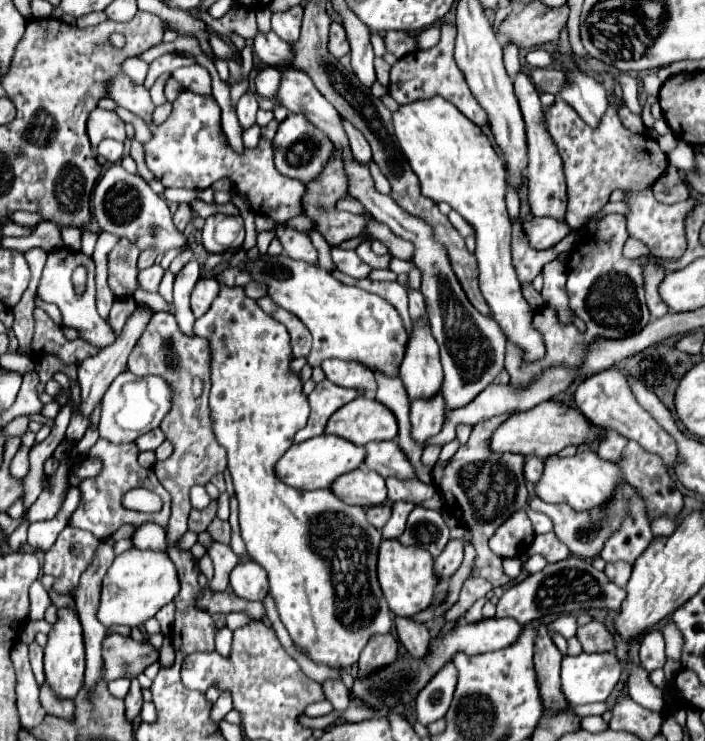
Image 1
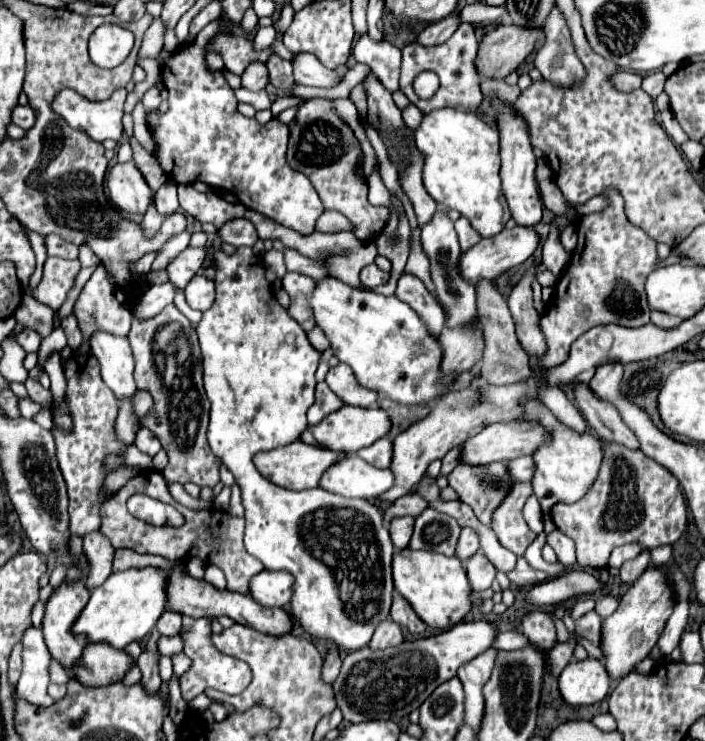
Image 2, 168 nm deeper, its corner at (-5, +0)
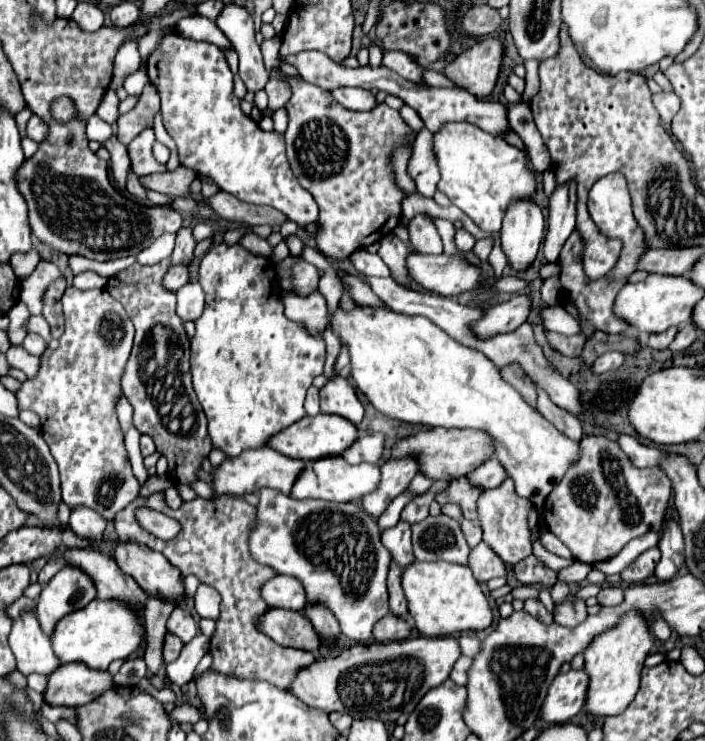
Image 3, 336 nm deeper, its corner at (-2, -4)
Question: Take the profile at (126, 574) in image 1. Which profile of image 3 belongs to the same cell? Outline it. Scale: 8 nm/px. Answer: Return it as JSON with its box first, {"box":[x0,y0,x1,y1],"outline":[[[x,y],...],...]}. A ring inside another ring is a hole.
{"box":[51,600,143,670],"outline":[[[93,600],[55,624],[51,646],[61,664],[81,662],[91,670],[105,670],[113,660],[123,660],[137,650],[143,640],[143,630],[143,618],[135,610],[113,600]]]}

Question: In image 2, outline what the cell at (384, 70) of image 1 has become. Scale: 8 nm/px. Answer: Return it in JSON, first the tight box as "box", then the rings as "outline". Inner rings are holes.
{"box":[352,34,400,90],"outline":[[[368,34],[360,36],[352,52],[356,62],[364,62],[378,76],[378,80],[390,90],[398,90],[398,74],[400,74],[400,50],[386,42],[374,42]]]}

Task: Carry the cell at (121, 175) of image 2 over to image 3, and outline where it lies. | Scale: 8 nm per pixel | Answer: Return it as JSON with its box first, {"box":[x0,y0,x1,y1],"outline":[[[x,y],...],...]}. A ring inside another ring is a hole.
{"box":[103,134,131,192],"outline":[[[113,134],[107,142],[103,142],[103,146],[107,148],[107,152],[111,154],[111,170],[113,170],[113,178],[115,184],[121,192],[125,192],[125,180],[127,180],[127,172],[131,168],[131,160],[127,156],[127,146],[123,146],[117,136]]]}

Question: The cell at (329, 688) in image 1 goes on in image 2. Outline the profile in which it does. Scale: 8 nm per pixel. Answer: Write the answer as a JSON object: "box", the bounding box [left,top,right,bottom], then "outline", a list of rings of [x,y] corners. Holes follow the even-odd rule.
{"box":[322,652,342,684],"outline":[[[328,652],[328,656],[324,658],[324,666],[322,666],[322,680],[326,684],[334,684],[334,680],[340,674],[340,666],[342,666],[342,656],[338,652]]]}

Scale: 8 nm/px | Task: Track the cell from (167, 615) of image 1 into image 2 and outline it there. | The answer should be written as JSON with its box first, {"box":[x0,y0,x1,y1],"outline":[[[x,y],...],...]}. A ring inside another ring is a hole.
{"box":[156,612,182,636],"outline":[[[164,612],[162,618],[158,620],[158,626],[156,630],[162,634],[162,636],[176,636],[180,634],[180,626],[182,626],[182,616],[178,612]]]}

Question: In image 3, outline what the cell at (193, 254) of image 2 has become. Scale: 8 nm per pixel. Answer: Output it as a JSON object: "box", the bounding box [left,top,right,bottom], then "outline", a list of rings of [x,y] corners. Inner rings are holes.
{"box":[171,228,195,266],"outline":[[[181,228],[177,232],[177,242],[175,242],[175,250],[173,250],[173,262],[171,266],[175,264],[185,264],[189,266],[189,262],[193,260],[193,250],[195,250],[195,238],[191,234],[191,228]]]}

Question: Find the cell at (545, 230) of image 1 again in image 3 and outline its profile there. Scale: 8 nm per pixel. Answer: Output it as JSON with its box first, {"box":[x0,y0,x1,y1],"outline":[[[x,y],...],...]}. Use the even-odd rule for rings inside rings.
{"box":[407,254,481,296],"outline":[[[407,254],[409,276],[429,292],[439,296],[457,296],[461,292],[471,292],[481,282],[481,270],[457,256],[427,256],[427,254]]]}

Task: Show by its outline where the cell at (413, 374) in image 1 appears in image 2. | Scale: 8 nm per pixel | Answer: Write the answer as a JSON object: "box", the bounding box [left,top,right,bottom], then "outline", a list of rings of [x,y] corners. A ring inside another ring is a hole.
{"box":[396,274,444,338],"outline":[[[402,274],[398,280],[396,296],[418,312],[418,316],[426,322],[426,328],[430,330],[430,334],[434,334],[434,338],[440,336],[444,326],[444,310],[436,302],[436,298],[426,290],[420,278]]]}

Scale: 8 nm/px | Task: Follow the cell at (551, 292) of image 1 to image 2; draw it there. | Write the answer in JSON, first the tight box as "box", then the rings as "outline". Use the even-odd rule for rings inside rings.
{"box":[542,218,570,276],"outline":[[[554,218],[552,222],[552,230],[550,230],[550,236],[546,238],[544,246],[542,246],[542,264],[548,268],[548,272],[552,272],[554,276],[560,276],[562,270],[566,268],[568,264],[568,258],[570,254],[566,254],[564,246],[560,244],[558,240],[558,228],[570,224],[566,218]]]}

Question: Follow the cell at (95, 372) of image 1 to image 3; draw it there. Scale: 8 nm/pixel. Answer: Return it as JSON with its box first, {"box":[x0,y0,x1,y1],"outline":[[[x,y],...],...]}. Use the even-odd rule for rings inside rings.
{"box":[163,264,189,292],"outline":[[[183,264],[171,266],[171,270],[167,272],[167,276],[163,280],[163,284],[167,286],[167,290],[171,290],[171,292],[177,292],[187,282],[189,282],[189,268],[183,266]]]}

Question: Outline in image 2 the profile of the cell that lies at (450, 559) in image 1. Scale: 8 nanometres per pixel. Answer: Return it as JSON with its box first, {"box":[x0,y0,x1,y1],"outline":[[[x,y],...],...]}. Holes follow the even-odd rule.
{"box":[456,528,480,562],"outline":[[[462,528],[462,534],[458,538],[458,546],[456,546],[456,558],[460,562],[472,558],[478,552],[480,544],[478,544],[478,534],[472,528]]]}

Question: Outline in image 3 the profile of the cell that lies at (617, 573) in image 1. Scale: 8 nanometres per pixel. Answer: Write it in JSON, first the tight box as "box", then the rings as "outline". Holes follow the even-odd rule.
{"box":[621,548,661,584],"outline":[[[651,548],[651,550],[647,550],[647,552],[643,552],[631,566],[627,566],[627,568],[621,572],[623,582],[627,582],[627,584],[637,584],[637,582],[647,580],[647,578],[653,574],[659,558],[661,558],[661,554],[659,554],[657,548]]]}

